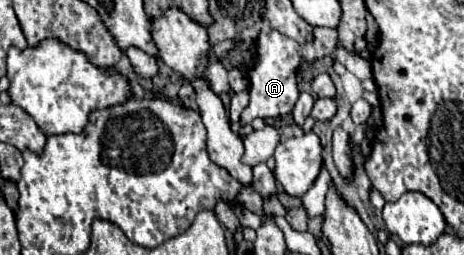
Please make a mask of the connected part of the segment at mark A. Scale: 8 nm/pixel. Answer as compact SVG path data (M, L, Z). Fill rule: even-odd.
M267 32L259 34L257 38L257 64L249 72L249 94L251 102L241 114L241 124L251 124L253 118L275 118L285 116L293 110L299 88L297 88L297 68L301 64L301 48L295 40L279 34L279 32Z

